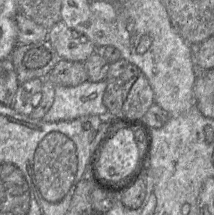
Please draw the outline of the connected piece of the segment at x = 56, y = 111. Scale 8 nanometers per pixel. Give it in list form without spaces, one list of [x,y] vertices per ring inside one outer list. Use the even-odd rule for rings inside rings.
[[[87,80],[77,86],[55,85],[53,104],[41,120],[58,122],[87,115],[109,116],[103,103],[107,81]]]

